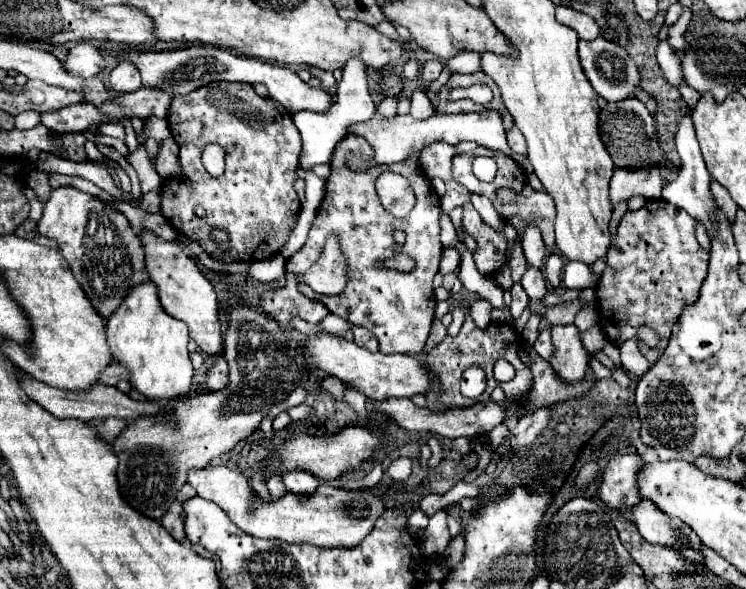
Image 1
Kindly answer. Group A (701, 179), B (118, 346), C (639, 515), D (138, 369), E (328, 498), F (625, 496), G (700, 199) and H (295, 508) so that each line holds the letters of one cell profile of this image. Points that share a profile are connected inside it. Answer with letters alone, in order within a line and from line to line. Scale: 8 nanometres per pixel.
A G
B D
C
E H
F

